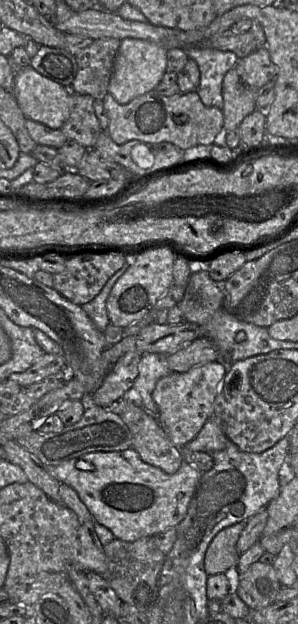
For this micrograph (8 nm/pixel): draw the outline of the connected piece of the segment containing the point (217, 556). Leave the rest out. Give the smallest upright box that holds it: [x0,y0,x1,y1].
[204,521,245,575]

